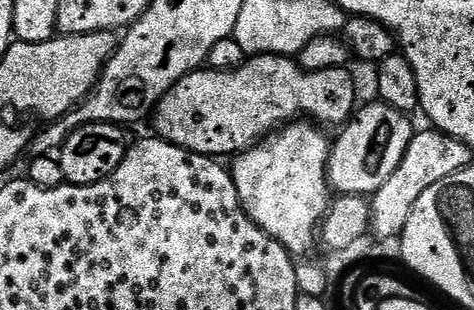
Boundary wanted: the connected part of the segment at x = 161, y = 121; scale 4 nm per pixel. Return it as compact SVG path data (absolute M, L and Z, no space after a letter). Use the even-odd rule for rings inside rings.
M260 54L257 56L250 56L247 57L243 66L236 68L235 70L199 68L191 72L188 76L181 78L179 82L176 83L176 85L158 102L156 107L156 118L158 114L157 133L165 138L167 142L171 142L180 148L191 150L197 154L209 154L211 156L230 154L229 156L234 156L243 150L251 150L257 142L261 142L262 139L268 137L269 134L282 129L283 126L295 120L301 119L303 116L307 119L313 120L315 123L325 124L327 127L335 126L335 128L338 128L351 121L352 115L355 113L356 107L359 105L358 90L354 87L354 78L349 74L350 72L351 71L346 68L324 68L318 72L312 72L311 70L305 71L298 65L293 57L284 54Z

